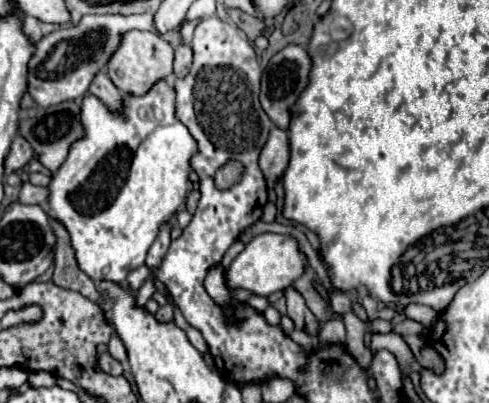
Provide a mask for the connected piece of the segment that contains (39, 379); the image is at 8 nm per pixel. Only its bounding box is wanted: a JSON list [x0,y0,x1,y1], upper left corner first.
[29,370,55,386]

